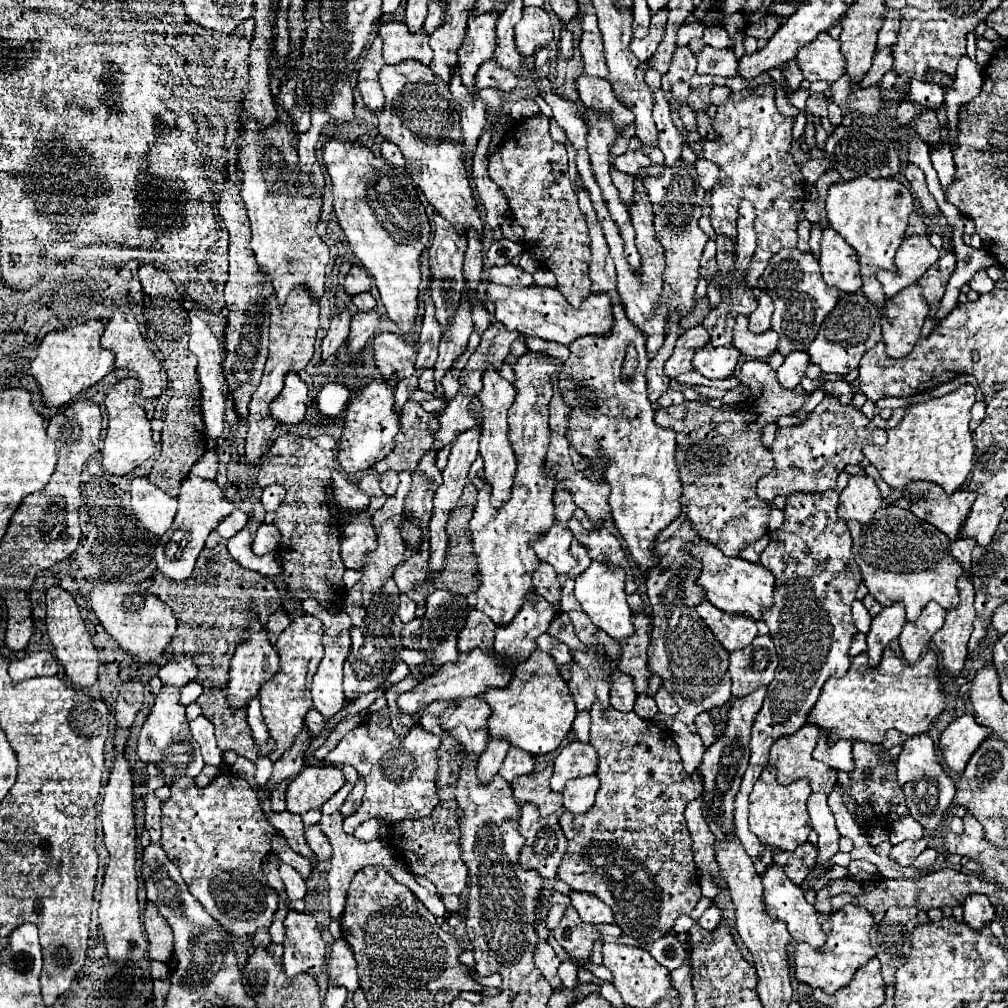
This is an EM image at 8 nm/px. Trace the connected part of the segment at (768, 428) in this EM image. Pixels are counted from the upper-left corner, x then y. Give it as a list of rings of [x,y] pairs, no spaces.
[[[767,423],[767,425],[761,429],[761,441],[763,441],[765,449],[771,449],[771,447],[773,447],[775,433],[777,433],[777,425],[775,425],[775,423]]]

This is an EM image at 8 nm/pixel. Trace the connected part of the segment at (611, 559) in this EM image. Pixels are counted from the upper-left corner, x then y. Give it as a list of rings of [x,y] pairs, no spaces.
[[[569,519],[567,527],[571,529],[571,533],[573,533],[573,537],[577,541],[587,545],[587,551],[589,551],[591,559],[599,559],[599,561],[607,561],[607,563],[613,563],[613,565],[621,565],[625,569],[625,573],[627,573],[625,593],[633,593],[637,589],[637,585],[633,581],[633,575],[631,575],[631,569],[629,569],[629,563],[627,563],[627,557],[625,557],[625,553],[621,549],[621,543],[619,543],[619,539],[615,535],[611,535],[607,529],[587,531],[573,519]]]

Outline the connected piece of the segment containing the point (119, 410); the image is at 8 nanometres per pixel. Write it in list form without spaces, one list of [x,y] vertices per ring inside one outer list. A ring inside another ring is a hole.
[[[123,379],[111,387],[111,413],[109,413],[109,429],[103,449],[103,467],[113,475],[129,475],[135,467],[139,467],[155,453],[151,423],[145,411],[141,413],[137,401],[137,389],[139,389],[137,379]]]

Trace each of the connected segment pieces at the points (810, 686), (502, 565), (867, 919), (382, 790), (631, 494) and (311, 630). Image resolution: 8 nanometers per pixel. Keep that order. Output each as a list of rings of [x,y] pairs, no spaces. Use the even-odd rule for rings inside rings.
[[[829,489],[823,493],[793,493],[787,499],[787,507],[785,507],[785,523],[781,529],[769,531],[771,543],[767,545],[767,549],[761,553],[761,565],[765,569],[769,569],[775,575],[777,581],[777,589],[775,589],[775,605],[769,613],[765,613],[765,623],[769,627],[769,637],[773,639],[775,647],[777,647],[777,671],[775,671],[775,679],[769,683],[767,687],[767,695],[763,701],[761,711],[757,713],[757,719],[753,723],[751,729],[751,743],[749,743],[749,751],[751,751],[751,759],[749,759],[749,767],[743,775],[743,783],[741,789],[735,797],[735,827],[737,827],[737,837],[743,845],[743,849],[747,851],[747,855],[751,857],[755,871],[759,875],[763,875],[767,871],[767,867],[773,863],[773,853],[767,845],[761,845],[761,841],[751,833],[749,823],[747,823],[747,799],[749,793],[755,785],[755,781],[759,779],[761,771],[769,765],[769,749],[771,745],[783,737],[783,735],[791,735],[797,729],[801,729],[807,723],[807,717],[813,709],[813,705],[819,699],[821,687],[829,677],[843,677],[849,669],[849,647],[851,641],[857,633],[857,627],[853,623],[851,617],[851,603],[855,601],[855,591],[861,583],[861,573],[857,569],[857,563],[853,559],[851,553],[851,535],[847,525],[837,517],[837,491]]]
[[[527,351],[519,357],[515,369],[515,387],[517,397],[509,409],[509,440],[513,445],[517,475],[513,483],[511,499],[503,509],[493,509],[489,503],[489,487],[485,485],[477,493],[475,515],[469,523],[471,541],[477,557],[477,567],[481,573],[481,587],[477,589],[475,609],[487,613],[497,625],[507,625],[523,607],[525,599],[533,601],[535,587],[531,575],[535,573],[539,561],[533,553],[531,541],[541,537],[555,521],[553,517],[553,487],[555,481],[545,473],[541,459],[545,457],[545,445],[549,445],[549,427],[547,427],[547,405],[551,401],[553,389],[549,377],[555,367],[549,363],[545,353]]]
[[[847,903],[843,909],[831,913],[831,917],[823,923],[823,931],[827,935],[827,943],[821,953],[817,953],[813,947],[805,943],[795,945],[795,977],[809,985],[811,989],[821,989],[829,995],[833,995],[837,989],[847,987],[865,961],[875,957],[875,951],[869,945],[869,931],[873,927],[871,913],[865,913],[865,909],[855,907]]]
[[[389,707],[367,715],[361,725],[349,731],[339,741],[339,745],[325,757],[331,763],[355,767],[359,777],[365,781],[365,795],[361,807],[355,811],[355,815],[343,821],[343,831],[353,835],[357,825],[367,819],[385,819],[389,823],[399,823],[403,819],[419,819],[429,815],[439,803],[439,793],[435,787],[439,773],[439,745],[439,737],[425,731],[419,723],[415,723],[405,737],[397,737],[391,729]]]
[[[613,303],[613,317],[615,317],[615,325],[607,337],[579,337],[577,341],[573,341],[573,345],[569,347],[571,355],[561,367],[557,385],[563,397],[563,403],[571,409],[567,439],[579,451],[579,455],[589,461],[591,467],[605,465],[601,479],[607,481],[611,487],[611,495],[607,503],[611,507],[615,527],[619,535],[625,539],[629,555],[635,561],[635,565],[643,573],[647,573],[651,567],[657,565],[655,553],[653,553],[655,549],[653,541],[681,513],[681,503],[679,503],[681,479],[679,479],[679,467],[675,463],[675,433],[671,429],[657,427],[653,421],[655,411],[647,399],[647,389],[645,389],[645,369],[649,363],[649,357],[645,351],[645,335],[627,319],[621,303]],[[629,343],[635,343],[639,351],[639,367],[633,379],[625,383],[621,379],[621,367],[623,367],[625,349]]]
[[[301,615],[295,617],[279,635],[277,639],[277,653],[279,653],[279,665],[281,673],[267,681],[261,687],[259,701],[261,711],[265,717],[265,723],[269,727],[269,735],[275,741],[275,749],[269,753],[271,761],[277,761],[289,745],[293,745],[293,737],[303,729],[305,725],[305,713],[311,709],[311,679],[323,659],[323,623],[317,617]]]

